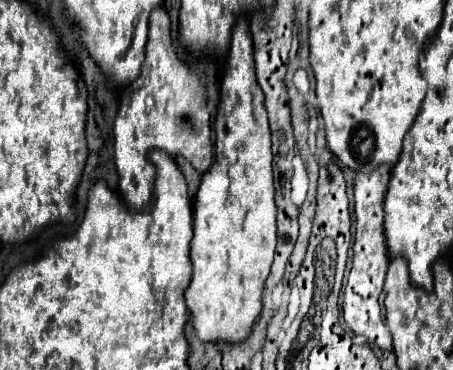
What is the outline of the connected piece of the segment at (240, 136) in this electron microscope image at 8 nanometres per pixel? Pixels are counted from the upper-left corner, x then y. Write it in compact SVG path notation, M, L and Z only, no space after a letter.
M246 17L232 31L214 125L214 161L202 177L194 203L194 237L190 243L194 271L186 289L186 303L200 341L238 343L248 337L262 313L264 283L276 251L272 143L264 93L254 73L254 45Z

